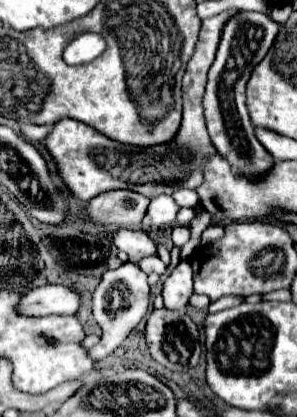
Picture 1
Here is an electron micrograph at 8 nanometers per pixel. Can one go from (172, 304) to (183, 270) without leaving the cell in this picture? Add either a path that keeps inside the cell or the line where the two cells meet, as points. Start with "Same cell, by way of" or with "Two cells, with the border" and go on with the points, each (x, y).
Same cell, by way of (176, 287)

